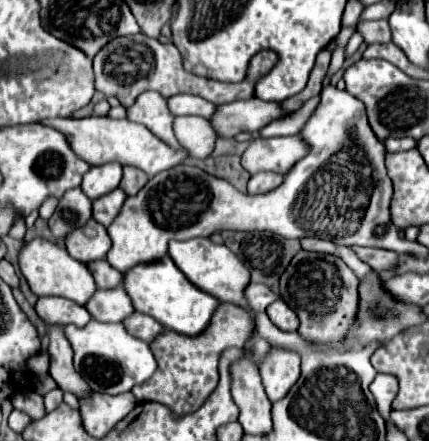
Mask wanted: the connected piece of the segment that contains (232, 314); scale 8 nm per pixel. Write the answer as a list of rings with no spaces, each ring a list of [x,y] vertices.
[[[220,304],[218,310],[214,312],[214,318],[210,320],[210,326],[206,326],[206,330],[198,334],[198,338],[164,330],[150,344],[150,348],[154,350],[154,358],[158,362],[158,370],[146,384],[134,386],[132,394],[136,396],[138,402],[160,402],[172,408],[176,414],[198,410],[218,384],[220,352],[230,346],[244,348],[244,344],[250,340],[252,330],[254,326],[250,314],[234,304]]]

